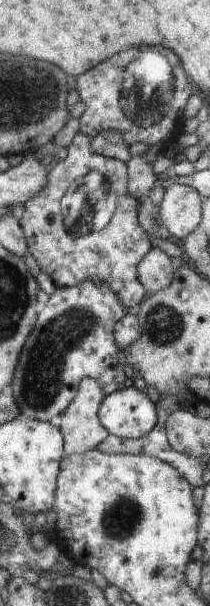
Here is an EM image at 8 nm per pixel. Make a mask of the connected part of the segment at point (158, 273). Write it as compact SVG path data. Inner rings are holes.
M155 246L139 264L139 277L152 294L169 288L174 281L171 259Z

